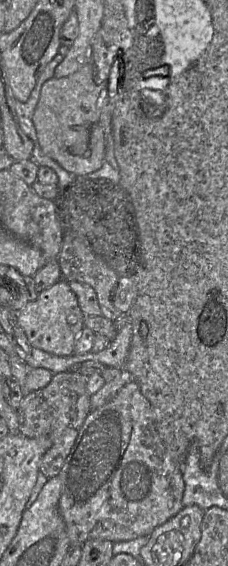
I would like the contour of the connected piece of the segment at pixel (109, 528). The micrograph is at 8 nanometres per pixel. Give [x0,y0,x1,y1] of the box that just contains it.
[58,381,185,546]

